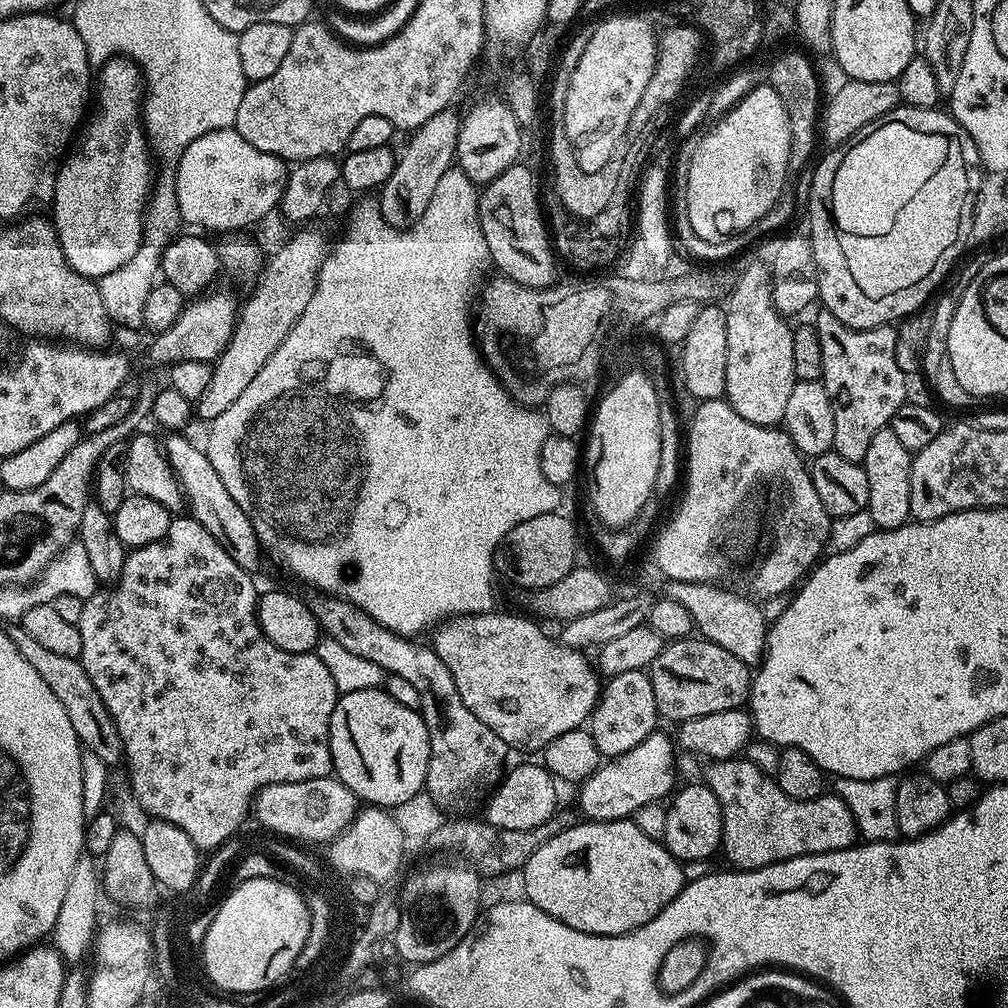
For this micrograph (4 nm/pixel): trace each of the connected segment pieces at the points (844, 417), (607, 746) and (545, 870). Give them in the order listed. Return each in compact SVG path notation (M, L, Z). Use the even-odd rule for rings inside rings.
M820 310L814 319L814 327L818 334L818 343L822 346L822 381L826 394L830 394L830 406L834 406L834 442L833 449L842 458L855 464L861 463L866 458L866 450L870 446L870 438L878 434L878 430L889 427L892 415L905 403L904 372L898 368L895 361L896 328L885 326L872 328L872 334L852 334L852 328L840 324L834 314Z
M645 669L626 670L626 674L607 677L600 689L600 700L596 703L586 727L594 738L594 746L598 746L601 757L611 758L626 754L626 750L634 750L642 738L657 731L658 713L655 704L654 686L649 673Z
M631 819L589 820L579 822L573 828L564 830L562 834L550 839L545 845L539 846L538 850L530 855L522 869L522 875L524 875L523 895L534 906L538 906L538 910L550 914L550 918L558 918L558 922L566 922L566 926L574 926L574 930L582 930L586 934L594 934L595 936L621 936L646 926L646 922L653 920L667 904L674 902L674 898L683 890L686 883L686 875L684 876L684 872L680 868L683 868L681 861L669 854L661 841L650 838L650 834L642 834L642 830L638 830L638 826Z

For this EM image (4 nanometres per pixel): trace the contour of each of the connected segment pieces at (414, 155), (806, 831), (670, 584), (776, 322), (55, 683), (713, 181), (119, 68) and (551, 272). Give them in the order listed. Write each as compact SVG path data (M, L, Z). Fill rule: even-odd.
M445 110L434 114L430 122L409 135L412 137L409 138L404 153L399 153L393 174L378 192L378 200L385 213L397 212L400 216L415 218L423 214L426 206L430 206L430 198L434 198L434 190L438 182L442 182L442 174L453 167L456 159L460 122L459 115L455 116L452 110Z
M747 758L713 760L708 766L702 780L714 798L718 798L724 827L722 852L728 855L733 869L749 872L790 858L851 848L857 843L854 814L850 814L850 806L840 796L825 794L813 800L790 798L790 794L782 794L773 777Z
M671 580L665 583L663 595L670 600L682 602L691 614L693 625L699 635L712 643L722 646L746 665L757 665L767 648L770 622L763 607L751 597L734 594L730 590L719 590L715 583L690 583Z
M752 264L737 275L735 284L727 293L726 314L726 390L724 396L728 404L746 422L754 422L763 428L779 425L784 419L786 402L790 390L796 384L794 374L794 342L792 341L793 325L772 304L772 273L769 265Z
M19 626L9 627L7 634L22 654L22 658L26 658L26 662L30 662L34 670L38 670L42 682L46 682L46 686L54 690L54 698L62 702L62 707L70 718L70 726L74 726L74 734L79 738L81 745L94 750L94 754L98 754L98 758L102 758L102 762L109 766L116 766L116 763L119 765L124 758L124 743L114 726L114 718L110 718L110 710L106 710L106 702L102 702L102 694L98 694L94 682L90 682L90 674L86 674L79 659L54 654L54 650L42 646L33 635Z
M771 83L758 85L752 93L738 102L726 115L720 120L715 121L711 125L712 129L705 131L698 143L698 148L694 151L693 161L690 162L689 182L686 186L686 203L689 211L690 226L694 226L694 234L698 234L698 238L706 238L706 242L722 242L724 239L737 235L742 231L752 229L756 223L776 205L778 198L785 195L786 188L784 183L790 179L788 171L788 159L790 158L790 118L786 114L786 106L782 102L782 98L778 98L778 94L773 90Z
M113 56L112 59L107 60L98 72L98 87L94 92L94 100L95 103L96 100L100 103L100 109L93 114L92 121L90 121L90 116L90 119L87 121L87 124L89 123L88 129L86 129L87 124L83 129L83 132L85 131L84 137L82 137L82 132L79 139L75 141L74 147L65 155L60 170L56 174L56 189L50 201L50 207L52 207L50 216L55 223L56 233L60 239L60 245L62 246L62 252L66 254L66 260L70 262L70 266L73 270L83 276L99 278L106 274L110 274L114 270L118 270L118 266L126 266L126 262L130 262L130 258L134 258L134 254L138 254L138 250L144 242L145 209L147 209L150 193L154 187L154 175L152 176L153 157L150 155L150 145L148 137L144 135L144 126L142 123L142 73L140 69L126 56Z
M517 162L507 168L498 178L479 189L480 225L486 238L489 261L495 271L522 286L546 284L558 274L550 232L544 229L544 216L540 213L540 196L536 193L536 176L524 165Z

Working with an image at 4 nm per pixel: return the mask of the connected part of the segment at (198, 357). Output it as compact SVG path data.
M209 291L191 302L185 303L182 314L170 330L159 333L156 340L147 345L148 360L152 364L171 366L182 362L215 362L232 340L232 332L238 319L238 304L228 292Z

